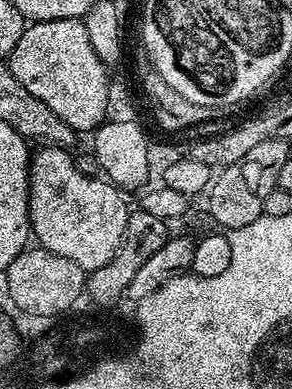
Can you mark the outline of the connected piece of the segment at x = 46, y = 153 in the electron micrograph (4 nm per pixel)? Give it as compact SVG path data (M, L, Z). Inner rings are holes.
M44 145L37 151L40 152L31 156L28 165L28 226L35 242L50 253L58 253L58 257L66 257L66 261L74 261L85 273L102 269L118 253L126 233L130 206L124 200L125 192L103 177L92 178L82 173L71 150Z

